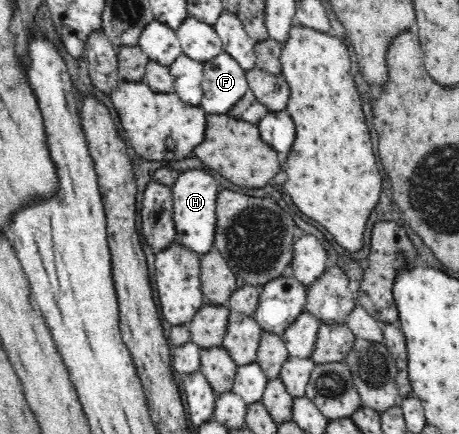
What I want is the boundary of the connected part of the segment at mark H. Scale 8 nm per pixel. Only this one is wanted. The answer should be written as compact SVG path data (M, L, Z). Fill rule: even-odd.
M184 171L172 185L173 219L176 239L187 249L199 256L214 249L216 232L216 201L220 190L219 182L205 171Z

